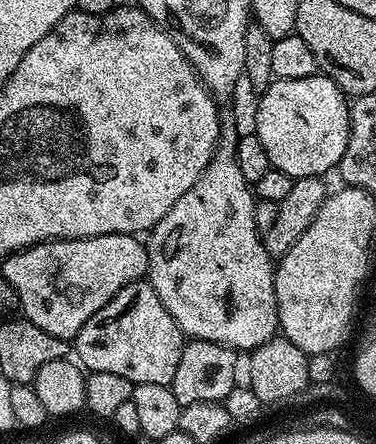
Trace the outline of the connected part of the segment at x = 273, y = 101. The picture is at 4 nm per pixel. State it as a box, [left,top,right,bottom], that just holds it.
[255,74,351,178]

